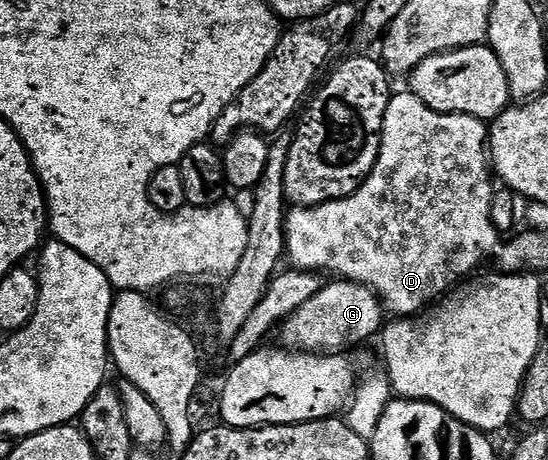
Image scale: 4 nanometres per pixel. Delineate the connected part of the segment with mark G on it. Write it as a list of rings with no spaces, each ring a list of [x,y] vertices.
[[[330,282],[333,283],[330,286],[329,283],[322,285],[321,290],[311,296],[307,304],[303,304],[303,308],[281,323],[279,335],[282,347],[311,354],[335,354],[348,351],[348,346],[357,346],[368,338],[376,339],[380,335],[387,311],[374,290],[361,282]]]

